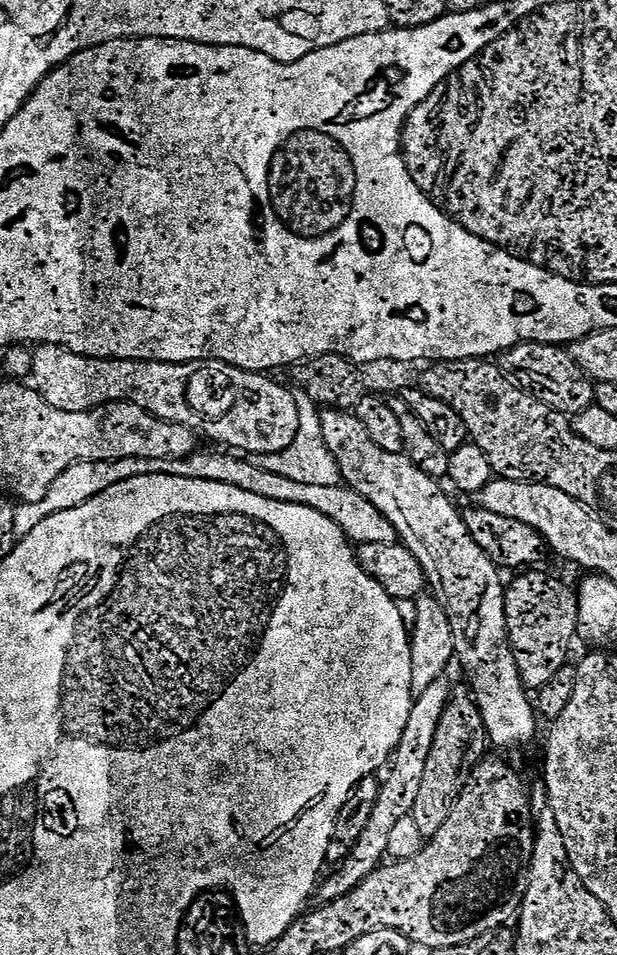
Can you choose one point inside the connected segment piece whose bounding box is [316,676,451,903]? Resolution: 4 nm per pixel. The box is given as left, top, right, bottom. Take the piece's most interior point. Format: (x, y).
(399, 789)

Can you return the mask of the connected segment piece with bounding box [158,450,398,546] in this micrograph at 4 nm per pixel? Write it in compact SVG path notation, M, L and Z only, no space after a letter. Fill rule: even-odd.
M197 450L176 460L161 460L158 468L167 476L222 482L226 486L238 486L238 490L246 490L250 494L258 494L262 498L270 498L274 502L294 502L298 506L310 506L310 510L318 510L318 514L326 514L326 518L330 518L330 522L334 522L334 526L338 526L344 531L345 536L356 546L374 542L397 543L398 537L394 526L380 513L378 506L374 506L374 502L362 498L362 494L358 494L343 483L339 482L330 486L310 486L308 483L294 482L293 479L284 478L281 474L264 470L262 466L251 459L241 458L239 455L229 454L224 450L216 451L220 452Z

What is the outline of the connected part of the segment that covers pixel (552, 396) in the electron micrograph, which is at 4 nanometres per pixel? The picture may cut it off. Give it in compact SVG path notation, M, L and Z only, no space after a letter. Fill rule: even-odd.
M515 344L502 352L498 365L509 378L516 375L513 372L524 376L527 389L560 413L579 414L585 408L593 407L597 385L584 375L580 365L572 359L571 351L563 347L555 344Z

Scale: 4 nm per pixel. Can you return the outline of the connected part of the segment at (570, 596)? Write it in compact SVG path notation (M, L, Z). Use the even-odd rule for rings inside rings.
M528 570L511 585L504 589L505 622L508 627L508 640L512 648L514 662L516 663L521 682L529 689L540 688L548 684L564 668L568 660L568 647L572 640L577 639L579 598L577 589L568 585L566 581L556 576L547 576L544 570Z

